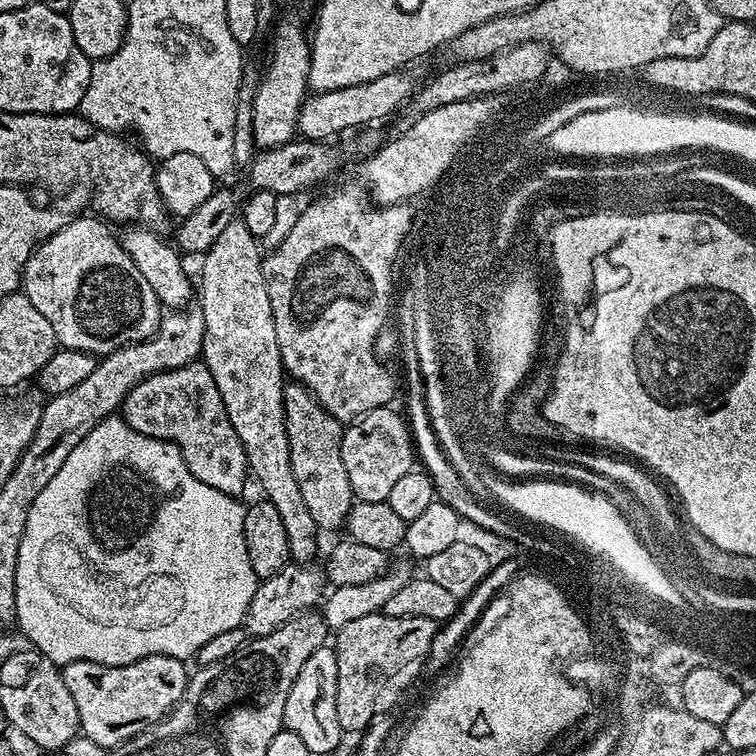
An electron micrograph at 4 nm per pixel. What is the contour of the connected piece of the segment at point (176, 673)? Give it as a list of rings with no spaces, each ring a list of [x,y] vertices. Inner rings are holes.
[[[147,656],[138,662],[130,662],[126,666],[106,666],[89,660],[79,660],[63,665],[66,690],[74,694],[74,706],[78,706],[80,732],[86,738],[98,742],[98,746],[111,750],[134,738],[138,733],[146,731],[159,720],[163,720],[182,698],[190,675],[189,669],[186,670],[184,667],[186,667],[185,661],[173,656]]]

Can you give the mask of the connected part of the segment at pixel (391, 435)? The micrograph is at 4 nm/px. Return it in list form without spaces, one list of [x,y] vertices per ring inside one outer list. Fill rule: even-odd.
[[[395,407],[375,408],[353,420],[344,429],[342,462],[350,478],[352,495],[362,502],[382,502],[390,498],[390,490],[402,474],[413,471],[414,445],[409,421],[395,412]]]

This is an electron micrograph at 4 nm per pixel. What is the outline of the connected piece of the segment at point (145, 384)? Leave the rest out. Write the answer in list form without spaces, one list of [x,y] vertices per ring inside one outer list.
[[[203,362],[178,366],[174,370],[165,370],[138,382],[126,394],[122,405],[122,418],[131,428],[138,430],[138,434],[170,440],[176,444],[190,474],[194,474],[198,482],[206,482],[206,486],[214,486],[214,490],[222,490],[222,494],[227,496],[243,497],[244,483],[250,480],[246,450],[227,417],[226,406],[223,405],[222,395],[214,384],[213,375]]]

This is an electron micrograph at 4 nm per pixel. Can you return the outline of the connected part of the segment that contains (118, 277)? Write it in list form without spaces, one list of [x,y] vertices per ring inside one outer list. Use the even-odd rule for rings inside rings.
[[[95,215],[80,216],[77,220],[65,223],[63,226],[48,237],[32,251],[32,256],[26,262],[24,267],[24,279],[22,281],[22,291],[26,298],[30,298],[30,302],[34,302],[34,307],[41,312],[42,318],[46,318],[46,322],[50,322],[50,326],[54,326],[54,334],[56,335],[56,343],[60,348],[69,348],[70,350],[82,350],[89,352],[91,356],[103,358],[110,355],[111,352],[117,352],[119,348],[125,348],[131,344],[137,344],[143,340],[149,340],[156,335],[156,331],[160,329],[162,319],[162,305],[160,300],[154,294],[154,290],[150,286],[150,282],[146,282],[146,278],[142,278],[142,270],[138,270],[138,266],[134,266],[134,262],[130,258],[130,254],[126,254],[126,250],[120,245],[119,239],[114,235],[107,223],[103,219],[97,218]]]

